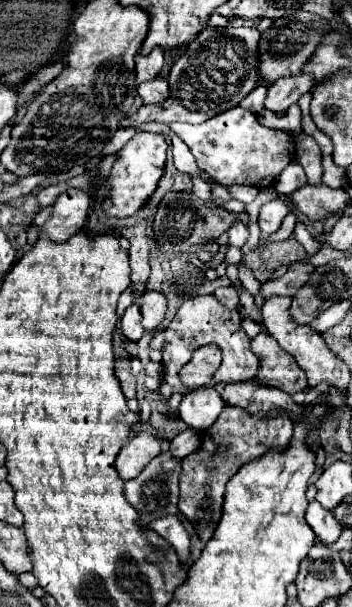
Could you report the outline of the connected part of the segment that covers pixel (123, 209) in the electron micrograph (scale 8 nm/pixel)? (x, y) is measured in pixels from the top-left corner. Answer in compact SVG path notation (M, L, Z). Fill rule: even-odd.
M137 132L119 152L119 160L115 162L115 166L111 168L109 174L109 186L111 186L111 194L109 200L105 202L105 210L111 216L131 216L157 188L157 180L163 174L163 166L165 166L165 158L167 158L167 140L163 134L151 134L151 132Z

